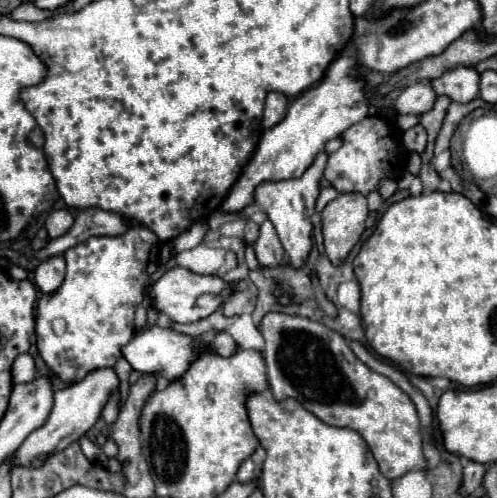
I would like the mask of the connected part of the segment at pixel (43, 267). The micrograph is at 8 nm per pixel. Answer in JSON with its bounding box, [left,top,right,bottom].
[34,256,66,292]

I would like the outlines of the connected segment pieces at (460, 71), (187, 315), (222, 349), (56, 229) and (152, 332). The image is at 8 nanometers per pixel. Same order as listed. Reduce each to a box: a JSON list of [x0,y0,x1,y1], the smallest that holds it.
[[430,68,480,102],[148,266,232,324],[206,334,236,356],[46,210,74,238],[122,326,198,380]]

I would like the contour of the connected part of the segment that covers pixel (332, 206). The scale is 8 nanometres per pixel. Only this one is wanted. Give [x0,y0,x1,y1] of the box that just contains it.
[322,192,368,266]

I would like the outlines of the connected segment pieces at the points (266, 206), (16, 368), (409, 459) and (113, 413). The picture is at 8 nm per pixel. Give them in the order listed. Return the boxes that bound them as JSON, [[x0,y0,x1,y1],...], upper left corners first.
[[208,152,328,268],[12,354,34,384],[260,312,426,480],[102,392,120,426]]

